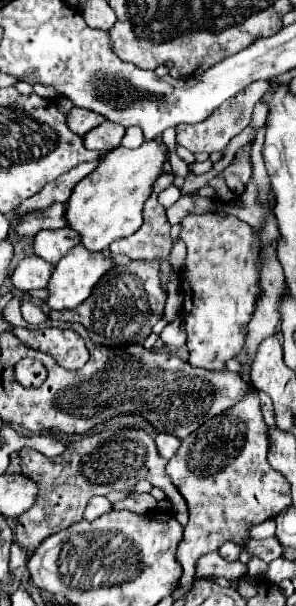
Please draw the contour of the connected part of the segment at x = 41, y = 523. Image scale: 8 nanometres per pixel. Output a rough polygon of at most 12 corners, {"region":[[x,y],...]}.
{"region":[[112,425],[56,457],[22,449],[36,503],[16,519],[16,543],[34,551],[80,521],[92,497],[142,479],[172,501],[150,433]]}

